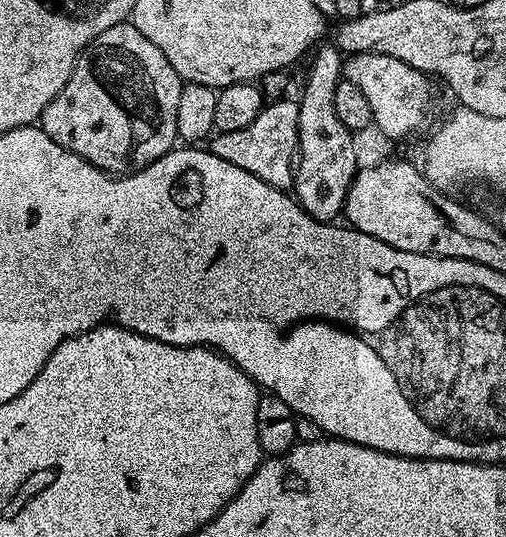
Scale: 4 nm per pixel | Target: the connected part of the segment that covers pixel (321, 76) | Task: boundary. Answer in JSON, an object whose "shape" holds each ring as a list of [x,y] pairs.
{"shape":[[[333,43],[319,45],[308,74],[306,84],[302,90],[302,98],[297,99],[299,110],[299,132],[296,165],[293,167],[292,194],[305,214],[310,214],[316,220],[327,224],[333,223],[334,218],[343,213],[346,197],[350,191],[352,180],[358,174],[360,161],[358,162],[358,150],[354,147],[355,135],[344,128],[344,123],[336,116],[336,106],[332,104],[332,96],[336,94],[336,85],[344,76],[344,58],[341,51]]]}

